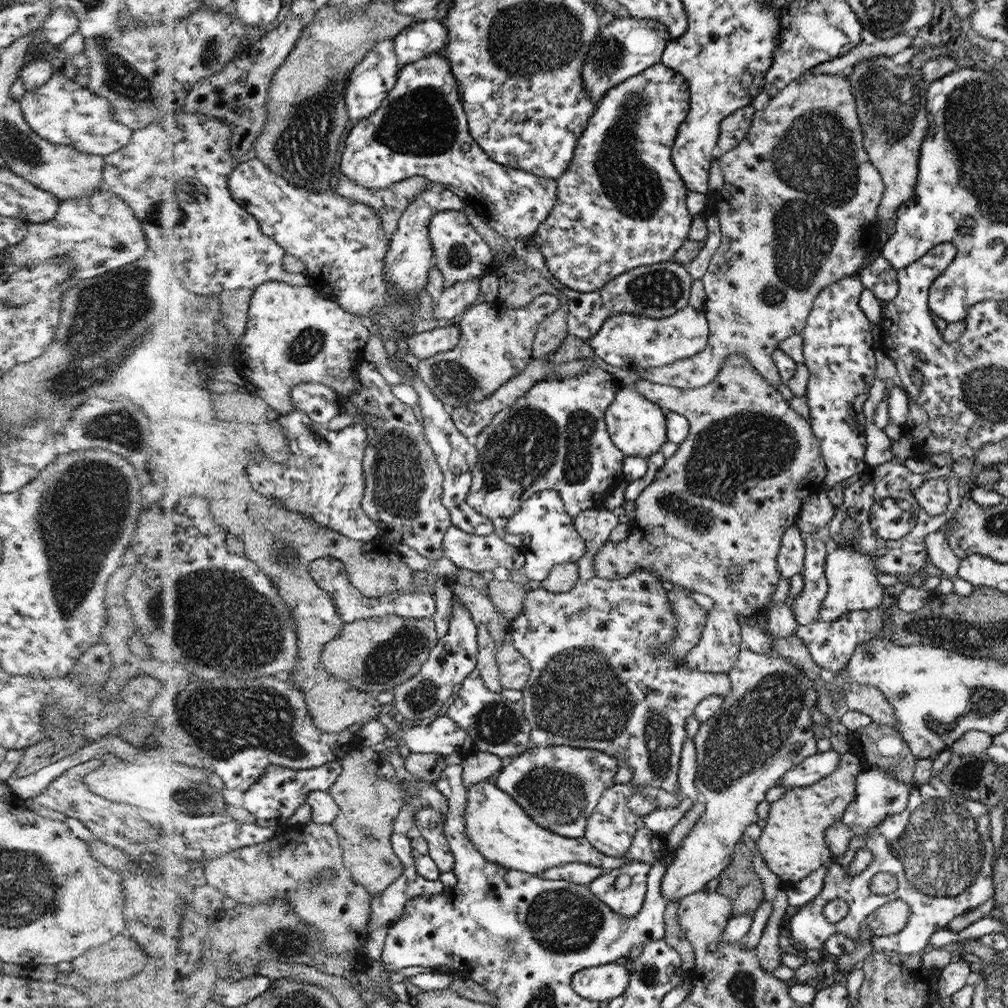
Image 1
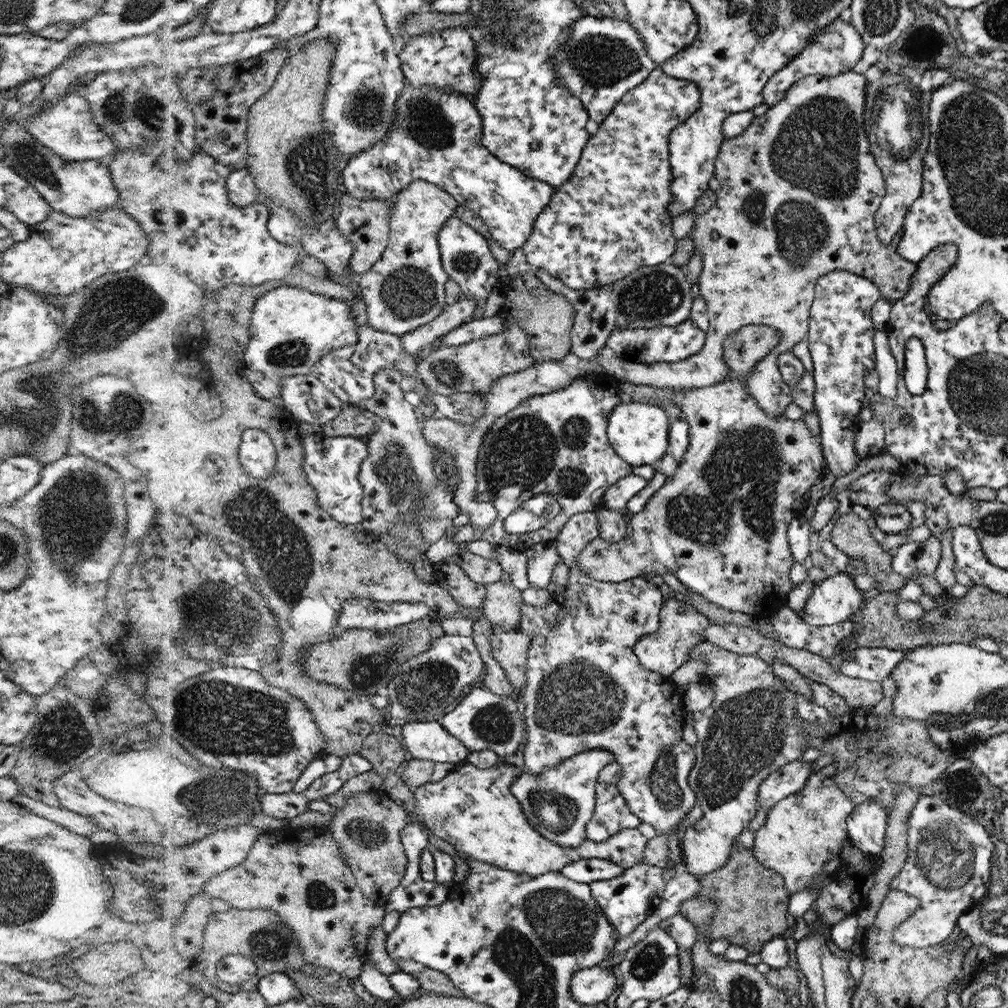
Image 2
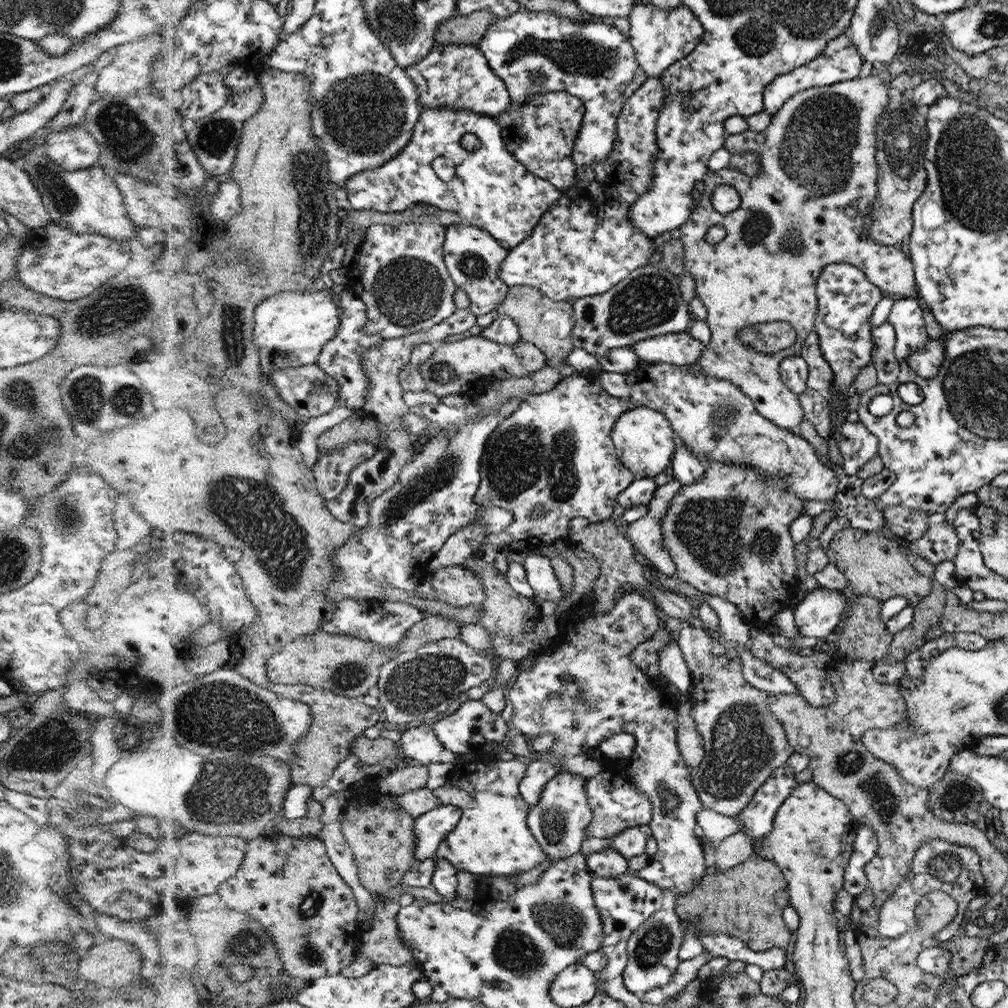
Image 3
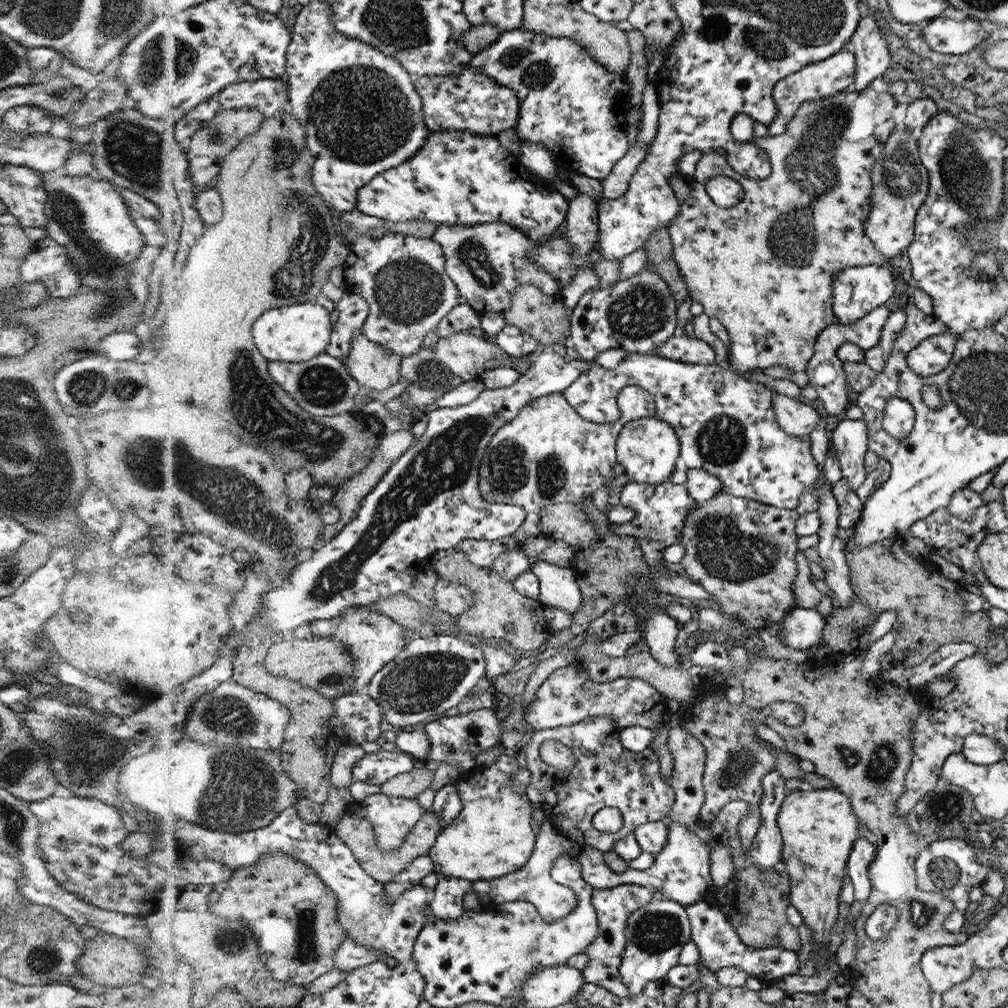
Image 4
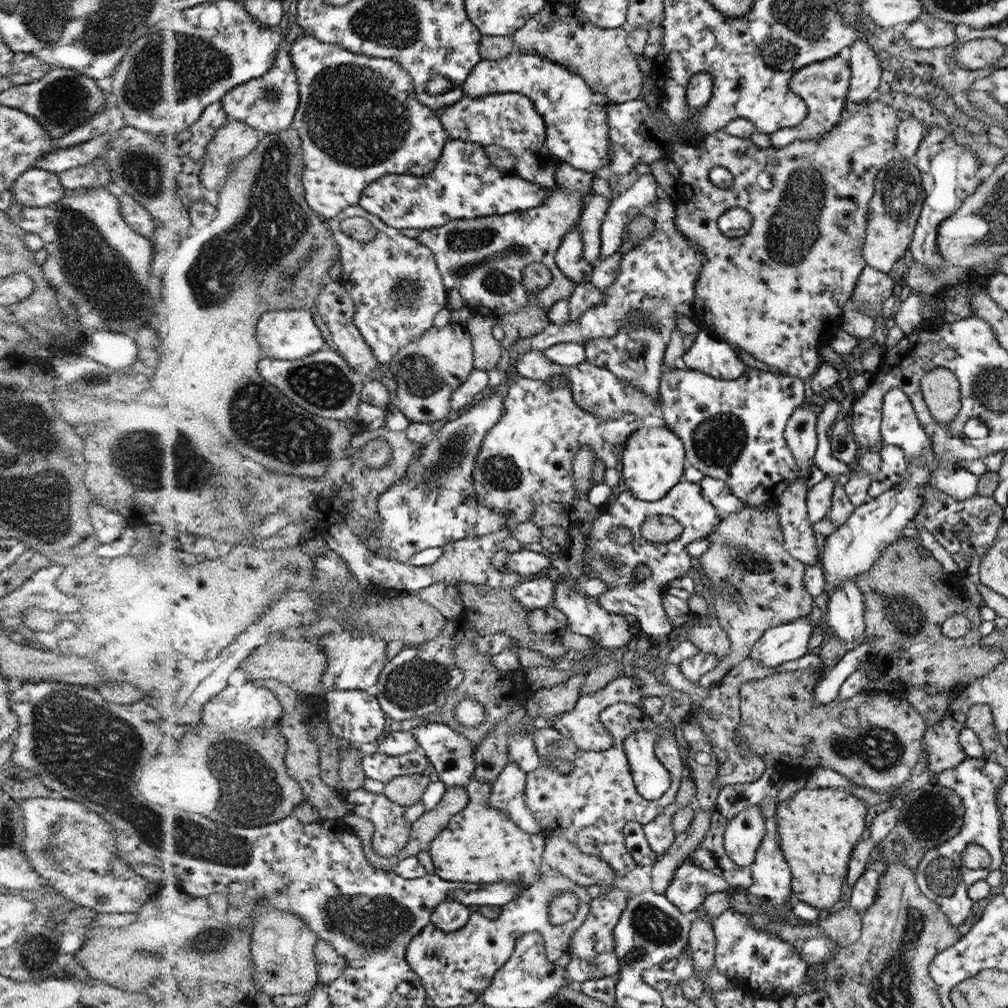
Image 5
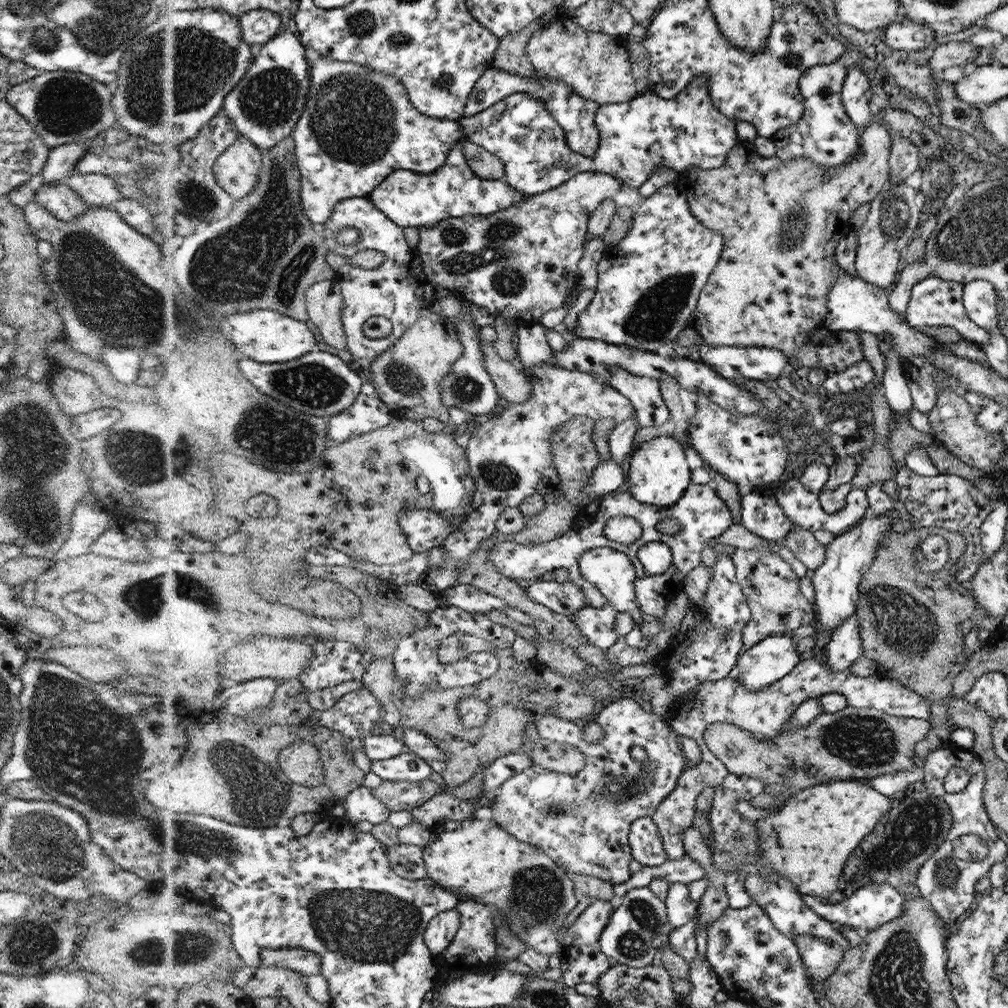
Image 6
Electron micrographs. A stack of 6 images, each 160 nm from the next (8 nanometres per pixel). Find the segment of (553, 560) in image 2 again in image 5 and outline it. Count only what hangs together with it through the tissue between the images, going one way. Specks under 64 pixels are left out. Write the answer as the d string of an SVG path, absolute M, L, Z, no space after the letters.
M562 576L561 579L555 582L553 606L567 616L567 629L576 632L576 634L588 636L602 647L619 650L623 646L627 646L631 638L634 638L634 634L630 630L626 618L622 617L622 615L609 613L602 607L597 606L595 599L589 599L580 594L575 590L575 584L570 584L568 579L565 580L564 577Z

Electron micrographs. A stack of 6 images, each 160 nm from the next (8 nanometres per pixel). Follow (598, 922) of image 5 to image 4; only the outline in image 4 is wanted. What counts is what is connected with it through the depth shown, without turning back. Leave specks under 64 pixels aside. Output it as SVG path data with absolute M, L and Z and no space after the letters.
M623 884L614 886L614 888L606 888L604 890L595 888L594 906L598 912L599 934L596 935L595 942L588 946L584 952L589 958L587 966L583 969L582 974L588 984L602 986L625 999L630 994L628 987L622 983L619 974L619 967L623 963L623 958L626 955L626 927L628 918L632 912L646 907L648 903L654 900L654 894L645 886L633 884Z

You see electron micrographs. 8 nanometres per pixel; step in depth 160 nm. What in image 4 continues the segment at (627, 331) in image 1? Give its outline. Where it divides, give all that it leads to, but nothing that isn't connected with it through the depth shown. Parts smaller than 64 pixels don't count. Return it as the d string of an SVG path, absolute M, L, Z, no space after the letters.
M686 334L676 335L664 345L660 345L657 354L660 357L678 362L696 363L699 365L716 365L714 349L705 341L692 338Z

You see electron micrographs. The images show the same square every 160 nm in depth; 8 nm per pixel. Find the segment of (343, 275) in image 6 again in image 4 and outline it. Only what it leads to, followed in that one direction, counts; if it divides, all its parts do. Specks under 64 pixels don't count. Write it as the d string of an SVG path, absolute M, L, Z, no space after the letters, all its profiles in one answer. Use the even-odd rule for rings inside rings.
M360 212L341 214L341 230L352 250L346 267L346 291L363 296L370 305L371 313L365 324L365 335L374 342L392 349L396 354L406 357L419 352L424 338L437 328L439 322L458 304L458 290L454 280L446 269L446 255L443 247L432 237L420 238L399 233L387 232L383 237L372 237L367 234L367 226L379 226L379 218L370 218ZM350 223L352 231L346 232L345 226Z

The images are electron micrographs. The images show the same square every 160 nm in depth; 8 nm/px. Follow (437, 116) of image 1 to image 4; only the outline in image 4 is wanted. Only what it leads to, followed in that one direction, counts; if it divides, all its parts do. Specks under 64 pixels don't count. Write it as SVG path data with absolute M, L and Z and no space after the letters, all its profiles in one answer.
M465 130L430 131L426 145L406 164L398 169L379 174L359 194L358 210L380 221L389 219L410 222L422 219L449 225L475 225L487 222L507 222L523 230L528 238L541 240L551 236L567 218L570 202L562 196L554 184L528 170L519 157L510 153L494 135L481 135Z

